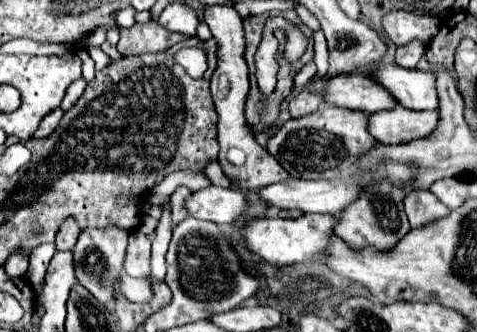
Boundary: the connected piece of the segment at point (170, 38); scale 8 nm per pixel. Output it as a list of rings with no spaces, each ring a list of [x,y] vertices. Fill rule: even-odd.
[[[152,21],[152,23],[144,23],[144,25],[134,25],[130,29],[120,29],[118,51],[122,55],[160,53],[184,39],[188,39],[188,35],[172,33]]]

